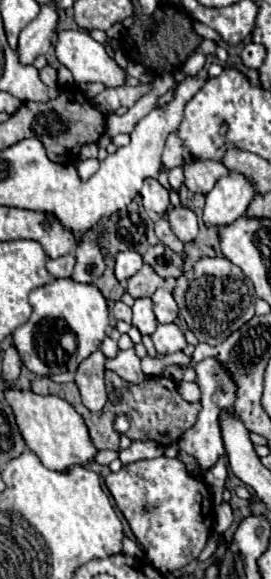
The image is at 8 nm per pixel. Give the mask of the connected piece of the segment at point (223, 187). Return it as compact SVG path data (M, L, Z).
M230 172L220 178L212 192L206 194L204 206L204 224L206 228L222 228L238 220L250 200L254 198L252 184L238 172Z

